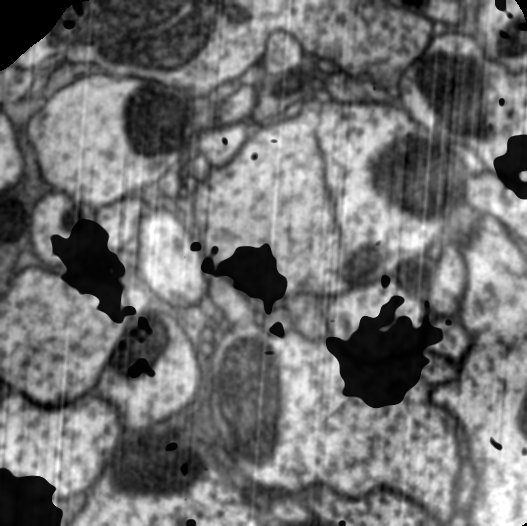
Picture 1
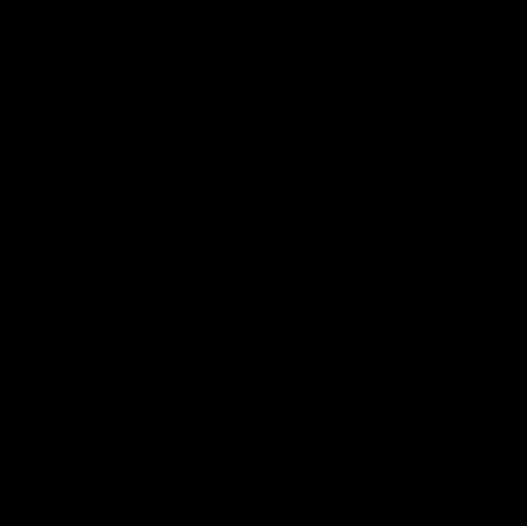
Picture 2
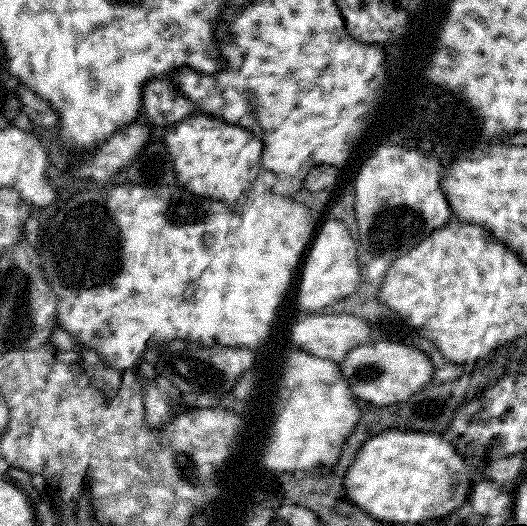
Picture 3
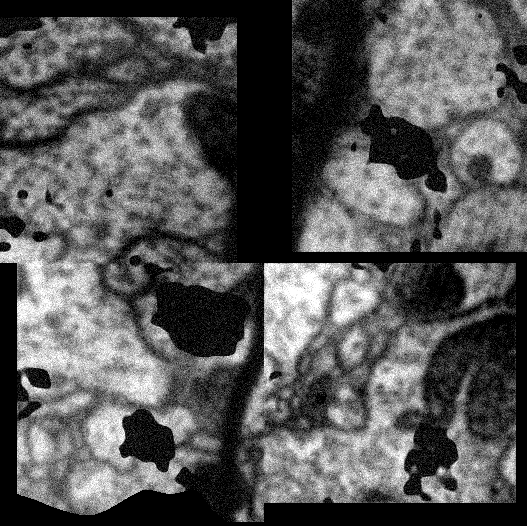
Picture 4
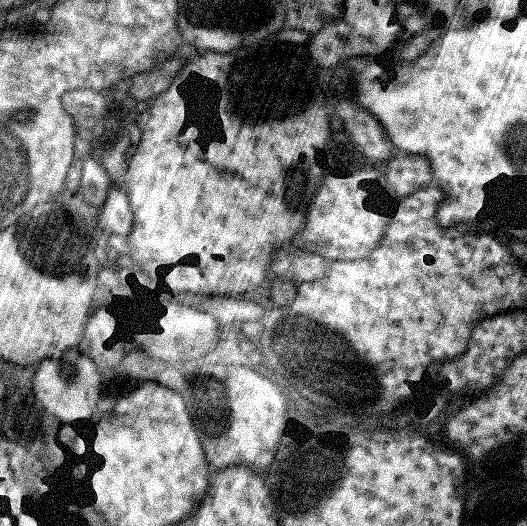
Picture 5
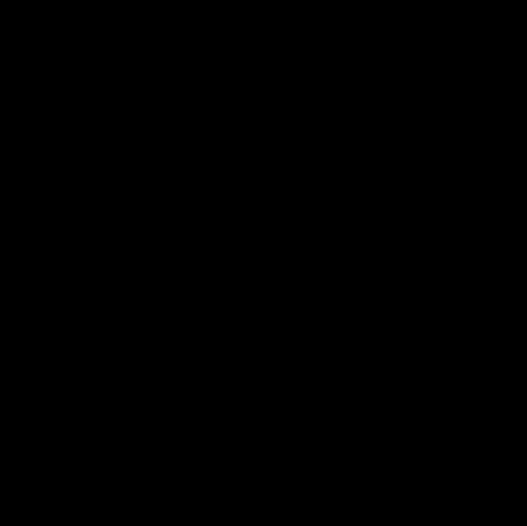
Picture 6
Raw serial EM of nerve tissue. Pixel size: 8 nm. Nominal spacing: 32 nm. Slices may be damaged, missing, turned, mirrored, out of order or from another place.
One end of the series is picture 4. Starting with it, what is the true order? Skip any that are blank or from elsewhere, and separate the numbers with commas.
4, 1, 5, 3

